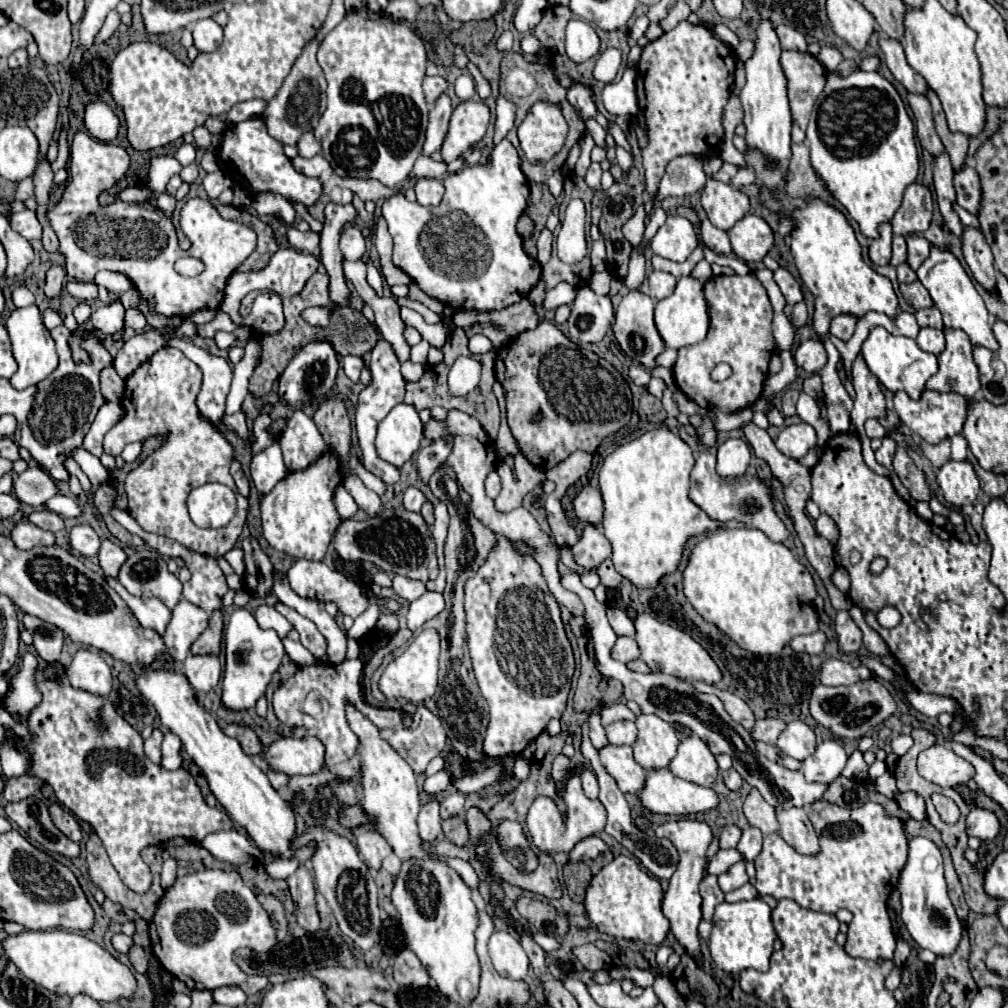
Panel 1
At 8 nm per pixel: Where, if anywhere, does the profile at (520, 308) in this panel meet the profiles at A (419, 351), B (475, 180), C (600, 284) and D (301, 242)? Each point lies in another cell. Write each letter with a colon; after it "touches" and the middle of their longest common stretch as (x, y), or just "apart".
A: apart
B: touches (491, 309)
C: apart
D: apart

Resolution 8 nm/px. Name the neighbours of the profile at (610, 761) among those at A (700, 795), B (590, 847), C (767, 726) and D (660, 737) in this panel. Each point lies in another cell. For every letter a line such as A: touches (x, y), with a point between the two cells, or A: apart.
A: touches (644, 783)
B: apart
C: apart
D: touches (637, 761)

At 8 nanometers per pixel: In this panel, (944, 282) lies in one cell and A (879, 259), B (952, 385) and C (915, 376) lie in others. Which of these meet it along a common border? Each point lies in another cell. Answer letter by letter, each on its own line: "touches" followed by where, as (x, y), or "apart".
A: apart
B: touches (963, 331)
C: apart

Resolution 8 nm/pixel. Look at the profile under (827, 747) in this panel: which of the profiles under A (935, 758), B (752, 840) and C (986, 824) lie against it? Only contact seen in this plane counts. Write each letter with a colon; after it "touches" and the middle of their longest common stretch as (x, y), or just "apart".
A: apart
B: apart
C: apart

